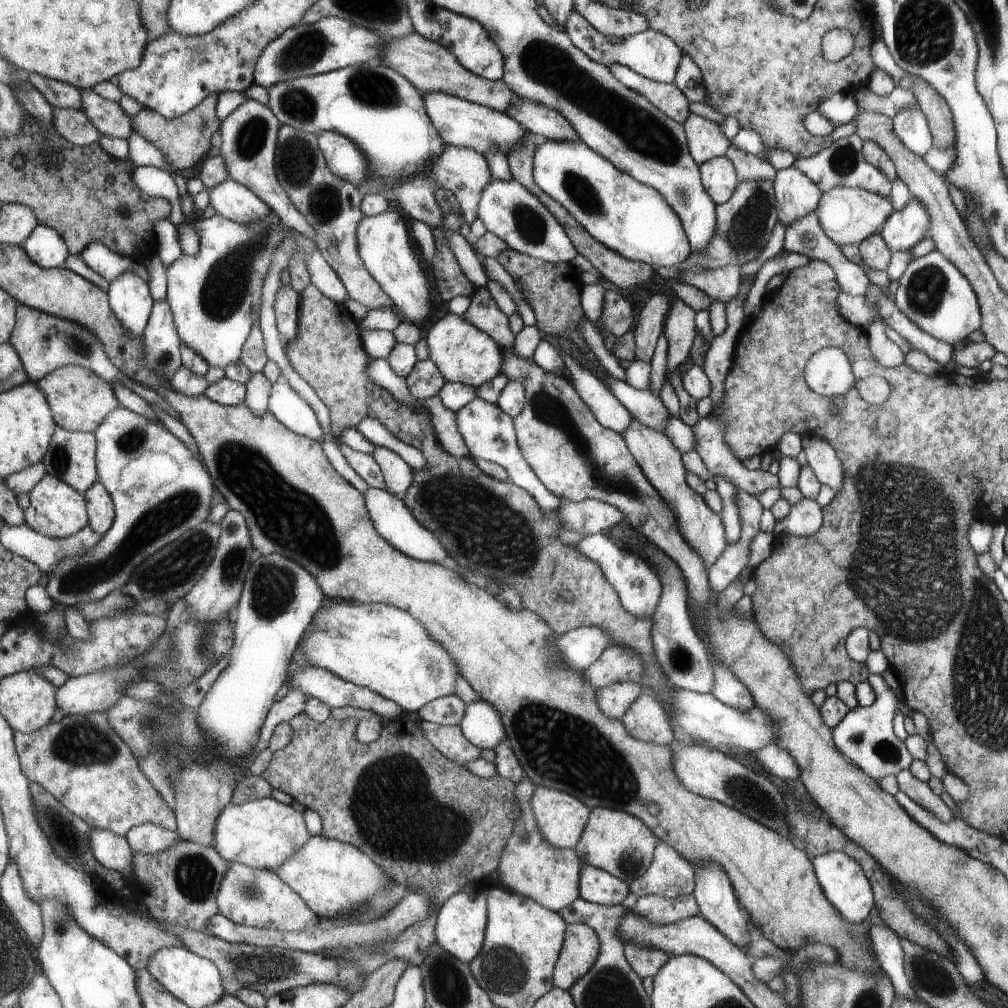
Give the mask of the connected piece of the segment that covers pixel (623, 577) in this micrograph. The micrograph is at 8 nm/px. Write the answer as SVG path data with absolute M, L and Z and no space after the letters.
M606 532L587 535L574 545L574 548L602 567L608 582L615 587L616 594L619 595L628 612L634 614L636 618L651 618L656 606L659 605L660 595L663 592L662 580L651 564L648 564L644 558L636 556L631 549L612 542L606 536Z

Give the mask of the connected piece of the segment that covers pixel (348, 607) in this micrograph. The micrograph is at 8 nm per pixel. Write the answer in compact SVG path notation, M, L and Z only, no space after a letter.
M327 599L304 631L299 646L310 667L330 670L332 674L359 687L370 688L384 698L400 704L404 712L420 712L424 705L435 698L454 695L457 674L460 674L459 667L452 660L452 654L448 654L448 650L444 650L444 646L440 646L432 634L428 634L420 620L416 620L408 611L382 603L355 604Z

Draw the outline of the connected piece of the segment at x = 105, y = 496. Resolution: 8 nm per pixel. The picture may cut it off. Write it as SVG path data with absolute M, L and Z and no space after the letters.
M98 481L86 493L91 526L102 536L106 536L115 525L117 519L117 506L111 490L104 482Z

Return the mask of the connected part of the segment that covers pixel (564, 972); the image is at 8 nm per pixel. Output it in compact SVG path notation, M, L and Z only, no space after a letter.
M567 923L562 952L555 964L555 986L569 990L595 965L601 944L598 932L591 926Z

